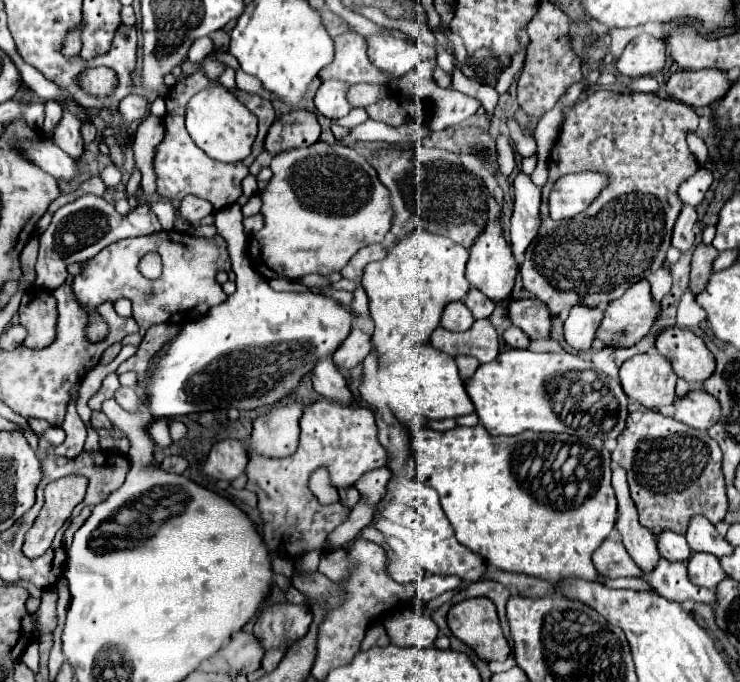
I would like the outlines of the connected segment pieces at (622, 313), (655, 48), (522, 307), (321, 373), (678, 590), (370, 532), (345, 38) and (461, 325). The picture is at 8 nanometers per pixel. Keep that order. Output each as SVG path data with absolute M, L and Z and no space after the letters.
M638 281L636 285L632 285L632 289L628 289L628 293L624 293L624 297L620 297L608 305L604 319L596 331L596 339L602 341L610 349L632 347L650 331L658 313L660 313L660 307L650 297L648 281Z
M652 35L632 39L616 61L616 71L626 77L642 77L666 67L666 45Z
M510 301L508 317L512 325L520 327L530 341L550 339L552 315L542 301Z
M332 357L320 359L314 365L314 369L310 371L310 377L312 377L314 389L318 393L322 393L324 397L340 401L340 403L346 403L346 405L350 403L352 393L350 393L350 389L346 385L346 379L342 377L342 373L338 371L338 367L334 365Z
M660 557L658 565L646 573L646 583L652 587L654 593L666 597L666 599L674 599L674 601L700 601L700 603L708 603L714 605L716 603L716 587L712 589L704 587L696 587L694 583L688 581L688 573L686 573L686 565L676 561L668 561L664 557Z
M364 527L364 529L360 531L360 539L378 543L378 545L382 545L382 547L388 551L388 547L386 547L386 543L384 543L384 535L382 535L378 529L374 529L374 527Z
M358 33L338 35L334 39L334 61L320 71L320 79L342 79L348 83L386 83L386 75L370 65L366 41Z
M452 301L442 311L440 325L448 331L468 331L472 323L474 323L474 317L462 301Z

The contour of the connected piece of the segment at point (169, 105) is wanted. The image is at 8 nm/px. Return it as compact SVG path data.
M198 71L190 77L186 77L184 81L178 81L168 91L168 95L166 95L166 115L164 115L164 117L168 117L168 133L156 149L154 167L156 167L156 175L158 175L160 197L168 197L174 203L178 203L186 195L196 195L196 197L208 199L214 205L214 209L222 209L222 207L228 207L228 205L236 203L236 199L242 195L240 183L248 175L248 167L252 165L256 155L264 151L264 137L266 137L270 125L274 123L274 108L268 99L262 99L260 95L246 93L246 91L240 91L240 89L230 89L232 95L242 97L242 103L258 116L258 137L256 137L256 149L242 163L220 163L220 161L210 159L202 149L198 149L194 145L194 141L190 139L190 135L186 133L186 127L184 127L184 107L186 107L186 103L192 99L192 95L196 95L202 89L210 89L210 87L212 87L212 81L202 71Z

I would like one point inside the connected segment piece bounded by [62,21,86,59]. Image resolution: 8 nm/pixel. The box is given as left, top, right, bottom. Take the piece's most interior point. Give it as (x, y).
(72, 44)

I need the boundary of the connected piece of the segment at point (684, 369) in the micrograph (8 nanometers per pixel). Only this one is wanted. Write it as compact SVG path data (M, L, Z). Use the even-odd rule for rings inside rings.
M668 327L660 331L656 337L656 349L688 383L706 381L716 367L708 347L692 331L682 331L678 327Z

